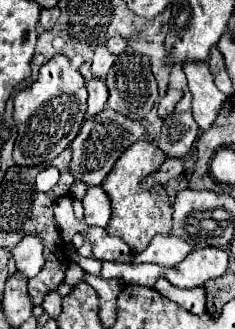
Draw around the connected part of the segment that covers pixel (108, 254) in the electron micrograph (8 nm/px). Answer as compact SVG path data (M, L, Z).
M86 226L84 234L92 244L94 258L108 260L108 262L126 262L126 264L132 262L134 254L132 254L130 246L122 238L108 236L106 230L98 228L98 226Z

